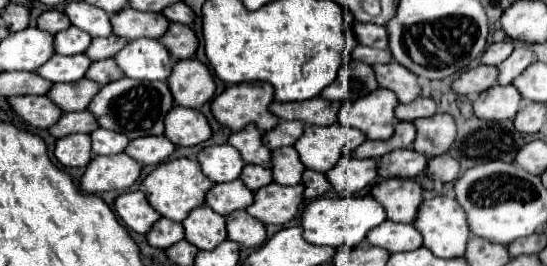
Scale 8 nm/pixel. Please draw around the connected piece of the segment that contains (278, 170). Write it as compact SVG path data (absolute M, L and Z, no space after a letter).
M280 147L272 151L272 177L280 185L296 185L302 181L304 165L294 147Z

